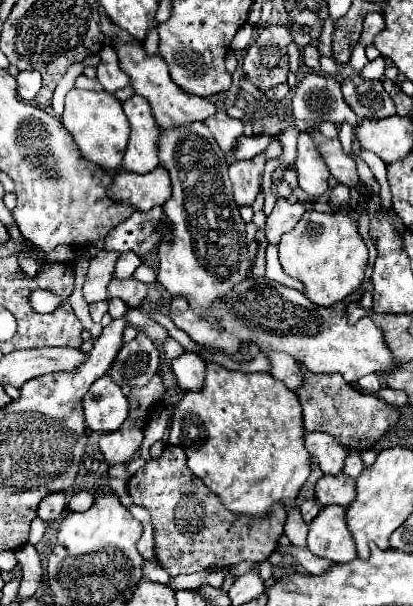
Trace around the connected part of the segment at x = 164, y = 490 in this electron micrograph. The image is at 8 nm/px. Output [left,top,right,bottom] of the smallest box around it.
[128,444,286,576]

